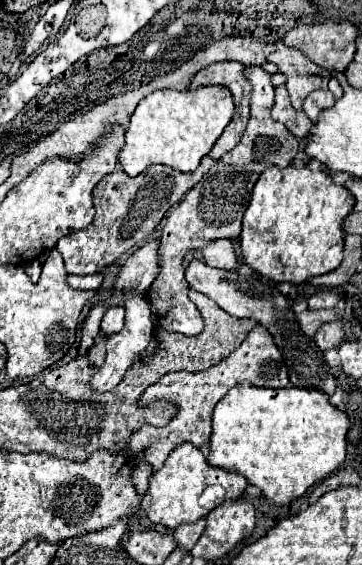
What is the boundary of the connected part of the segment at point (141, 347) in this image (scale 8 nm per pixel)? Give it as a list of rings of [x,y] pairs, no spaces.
[[[129,291],[125,293],[125,327],[119,333],[113,335],[105,335],[105,343],[107,343],[107,357],[105,363],[101,365],[101,369],[97,369],[89,381],[89,387],[95,393],[105,393],[115,389],[123,375],[127,373],[127,369],[133,365],[133,361],[141,355],[141,351],[145,351],[145,347],[149,345],[149,341],[153,339],[153,323],[151,323],[151,309],[145,303],[145,297],[139,297],[137,293]]]

